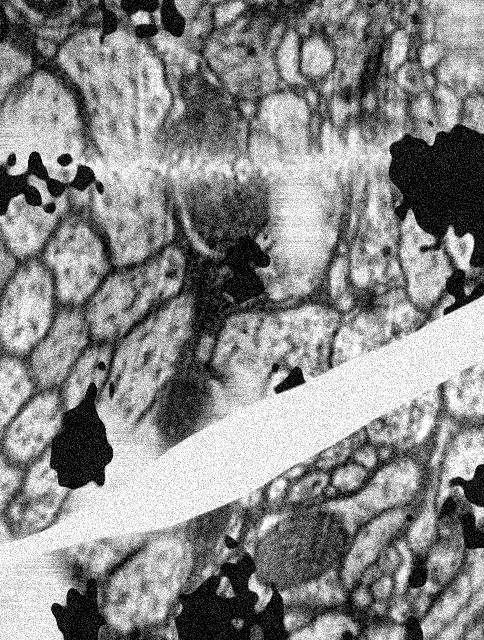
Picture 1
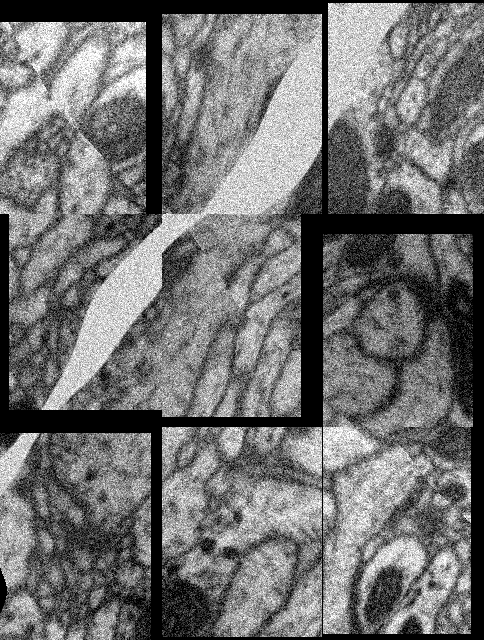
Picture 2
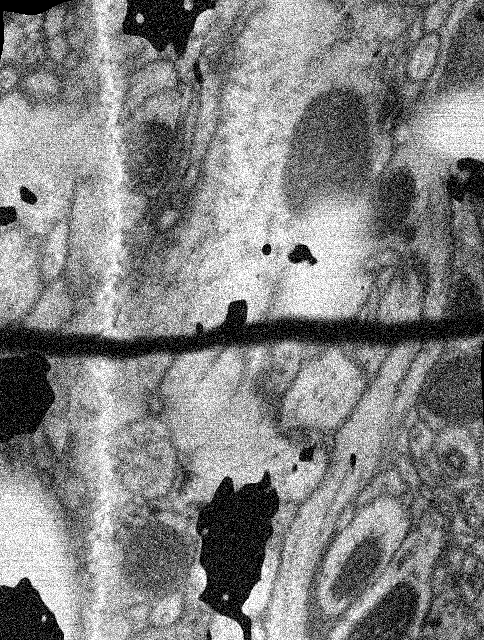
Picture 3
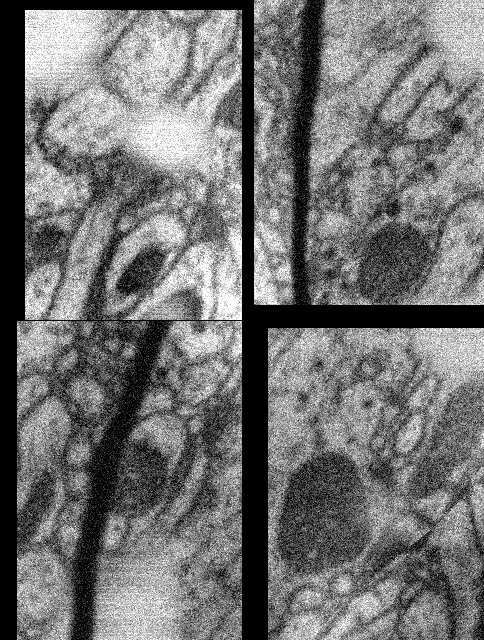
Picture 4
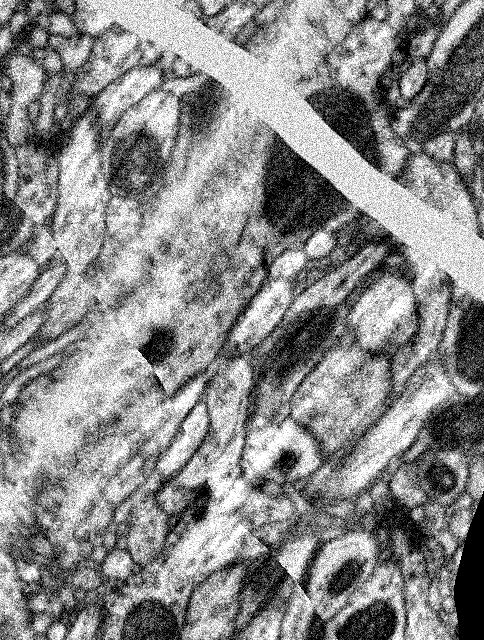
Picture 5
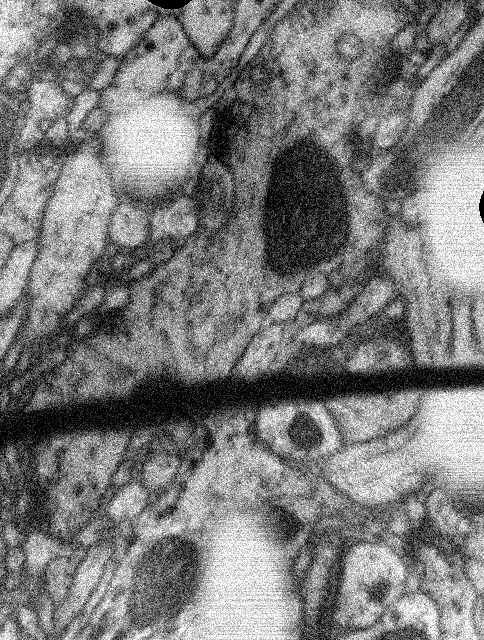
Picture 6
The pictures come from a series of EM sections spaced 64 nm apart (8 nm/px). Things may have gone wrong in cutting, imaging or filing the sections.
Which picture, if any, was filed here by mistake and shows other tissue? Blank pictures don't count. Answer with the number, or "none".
1

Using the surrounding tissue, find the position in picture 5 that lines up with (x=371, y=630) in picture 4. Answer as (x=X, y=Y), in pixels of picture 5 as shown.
(x=317, y=323)

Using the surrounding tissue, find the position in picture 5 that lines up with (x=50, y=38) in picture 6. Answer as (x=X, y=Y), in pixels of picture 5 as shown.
(x=34, y=11)

